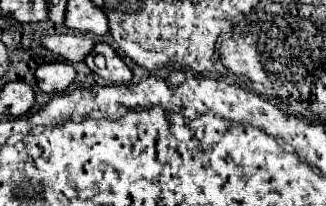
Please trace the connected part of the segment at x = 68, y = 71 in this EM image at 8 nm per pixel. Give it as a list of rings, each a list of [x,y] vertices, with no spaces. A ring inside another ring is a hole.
[[[49,62],[49,64],[41,64],[35,70],[35,82],[43,92],[63,92],[73,78],[77,76],[73,66],[63,64],[63,62]]]

